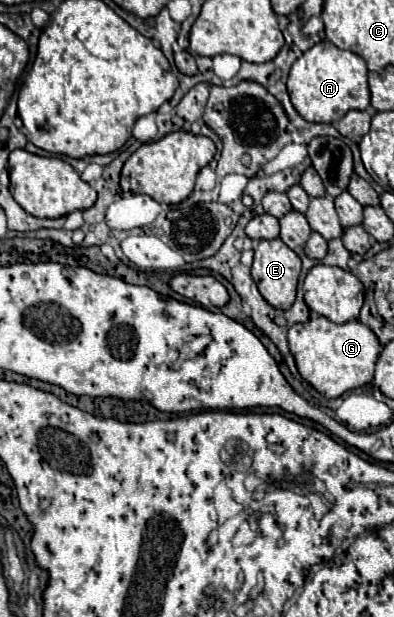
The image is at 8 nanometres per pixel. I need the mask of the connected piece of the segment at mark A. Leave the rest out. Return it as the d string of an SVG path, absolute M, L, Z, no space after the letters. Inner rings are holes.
M321 40L293 64L287 80L291 104L307 122L337 122L349 110L365 110L371 102L365 60L349 50L341 50L329 40Z

